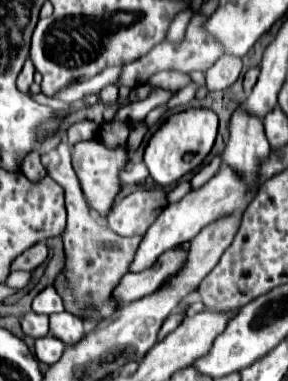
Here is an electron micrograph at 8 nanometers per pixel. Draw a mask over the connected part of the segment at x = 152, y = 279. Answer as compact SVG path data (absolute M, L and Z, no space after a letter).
M171 248L169 252L165 252L165 256L161 256L161 260L157 260L145 272L125 274L121 278L121 282L117 284L117 288L113 290L113 292L117 292L117 300L121 300L121 304L127 304L127 302L139 300L147 294L153 294L157 288L161 288L161 284L167 278L171 278L175 272L179 272L179 268L185 264L185 260L187 260L185 248Z

